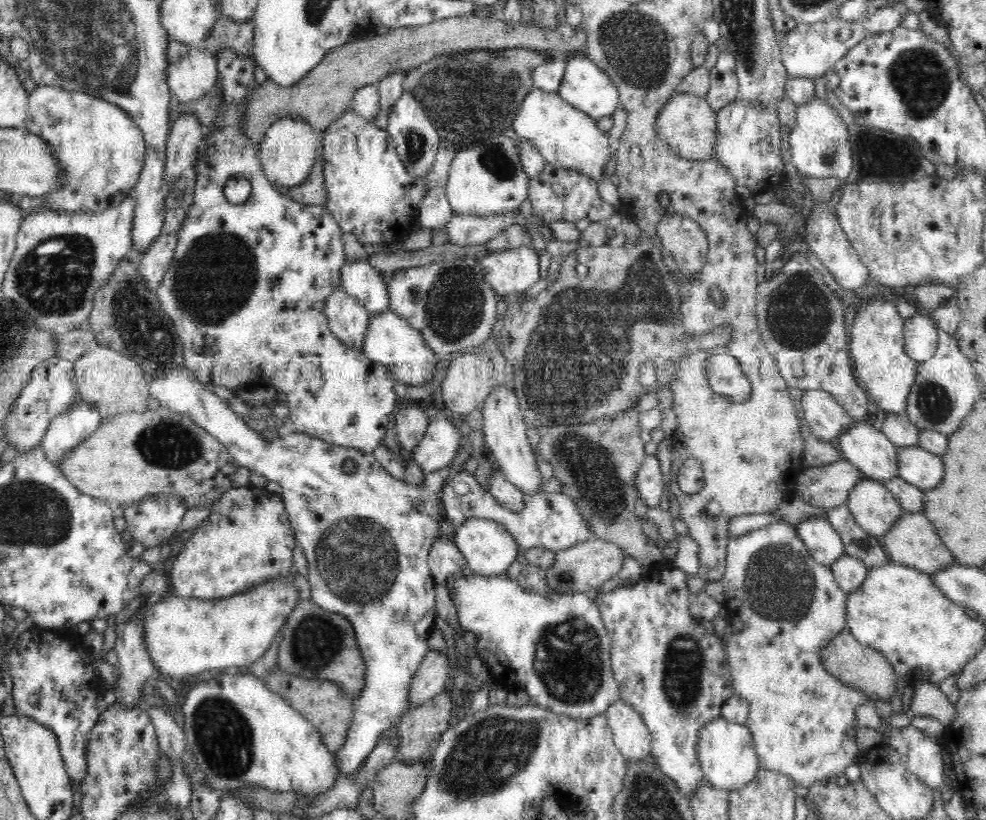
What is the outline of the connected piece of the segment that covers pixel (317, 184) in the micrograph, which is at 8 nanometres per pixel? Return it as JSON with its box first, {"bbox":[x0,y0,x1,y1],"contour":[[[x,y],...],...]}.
{"bbox":[288,144,328,205],"contour":[[[322,144],[319,146],[316,162],[312,167],[312,172],[302,184],[295,187],[289,187],[288,195],[298,204],[314,204],[324,205],[328,198],[328,193],[325,189],[322,159]]]}

